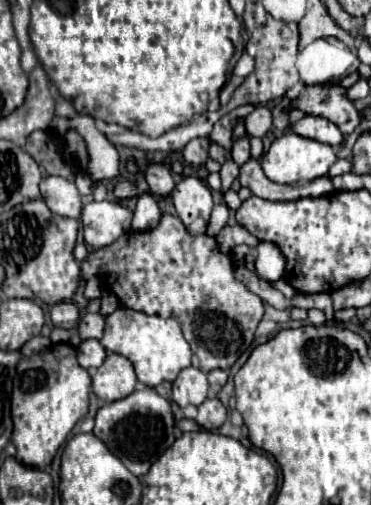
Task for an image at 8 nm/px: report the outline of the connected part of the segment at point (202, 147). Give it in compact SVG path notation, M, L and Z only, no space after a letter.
M208 137L192 139L192 141L184 147L184 151L182 151L184 161L186 161L188 165L194 165L194 167L204 165L206 159L208 159L208 145L210 145L210 139L208 139Z

